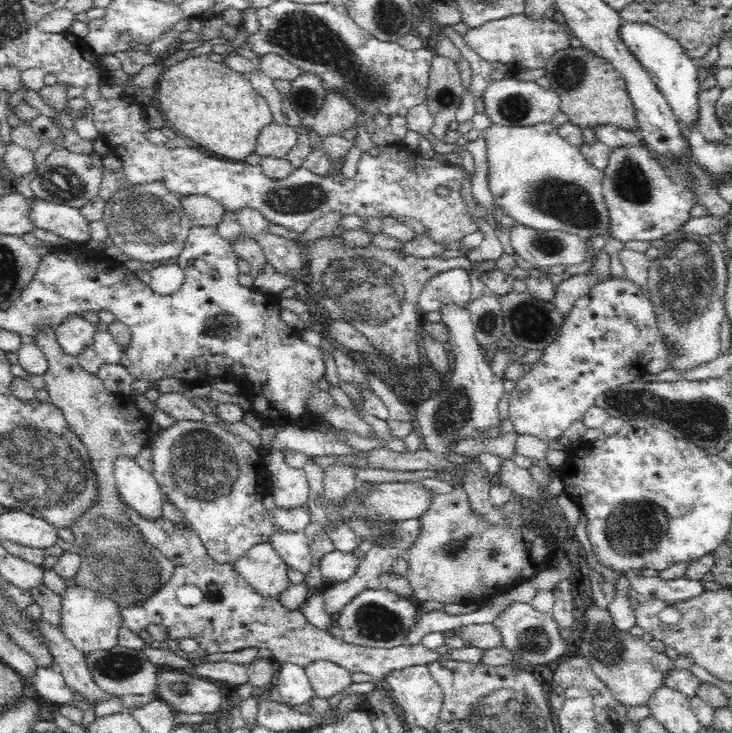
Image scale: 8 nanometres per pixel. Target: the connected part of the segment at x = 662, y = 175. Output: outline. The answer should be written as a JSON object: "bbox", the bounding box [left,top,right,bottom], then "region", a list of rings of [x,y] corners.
{"bbox":[601,146,696,242],"region":[[[620,146],[610,149],[608,166],[603,171],[601,180],[602,194],[609,212],[610,234],[622,242],[629,240],[667,239],[672,237],[674,230],[685,223],[691,216],[692,206],[696,205],[693,194],[682,183],[672,181],[669,173],[653,156],[653,152],[646,146]]]}

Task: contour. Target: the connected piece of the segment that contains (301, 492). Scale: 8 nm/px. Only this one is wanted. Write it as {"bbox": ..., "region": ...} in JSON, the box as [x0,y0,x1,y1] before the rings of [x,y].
{"bbox":[264,451,310,512],"region":[[[282,451],[264,454],[269,472],[270,494],[279,512],[288,512],[303,506],[309,498],[310,488],[304,469],[292,468],[285,461]]]}

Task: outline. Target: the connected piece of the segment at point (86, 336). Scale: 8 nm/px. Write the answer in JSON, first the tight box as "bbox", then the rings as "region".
{"bbox":[55,315,97,358],"region":[[[70,315],[55,328],[57,341],[64,353],[76,358],[84,348],[92,346],[96,331],[97,326],[82,315]]]}

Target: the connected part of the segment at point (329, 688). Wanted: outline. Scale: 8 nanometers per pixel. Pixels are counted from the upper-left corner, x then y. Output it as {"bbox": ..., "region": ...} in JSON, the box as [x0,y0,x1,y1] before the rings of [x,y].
{"bbox":[305,662,353,699],"region":[[[310,662],[305,671],[318,698],[328,699],[353,683],[351,672],[333,662]]]}

